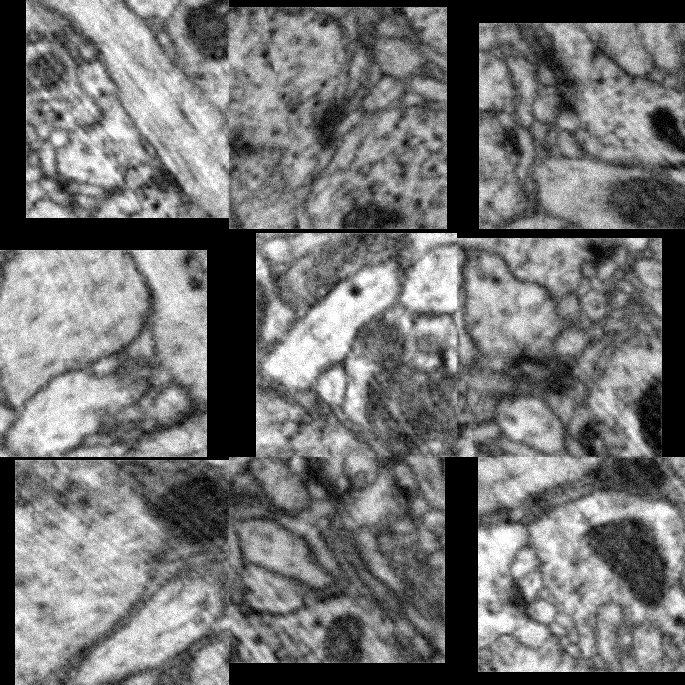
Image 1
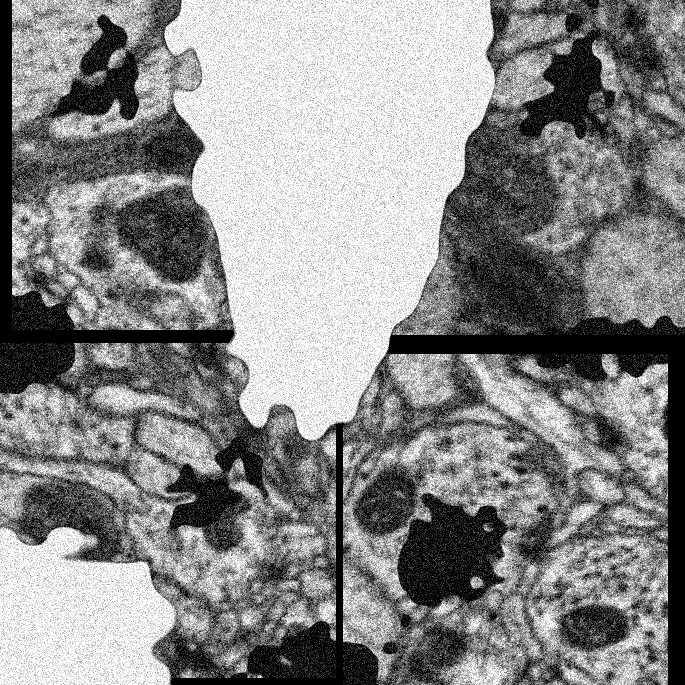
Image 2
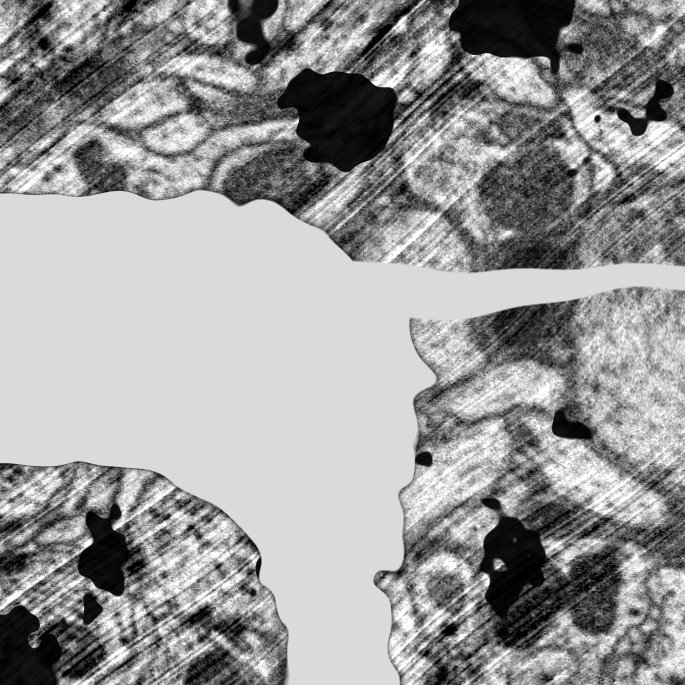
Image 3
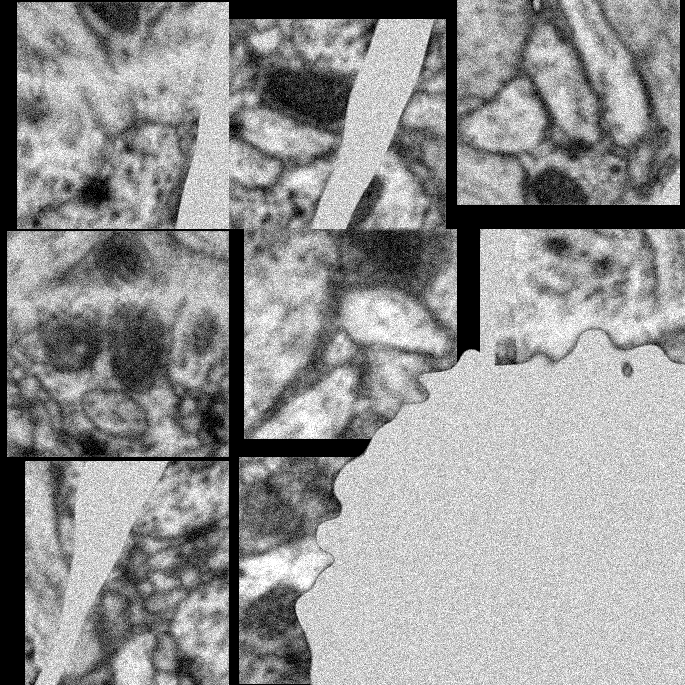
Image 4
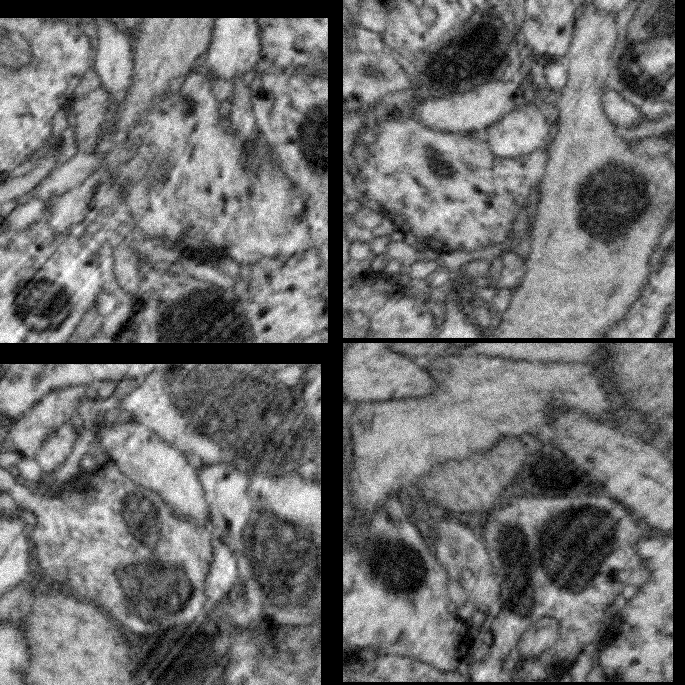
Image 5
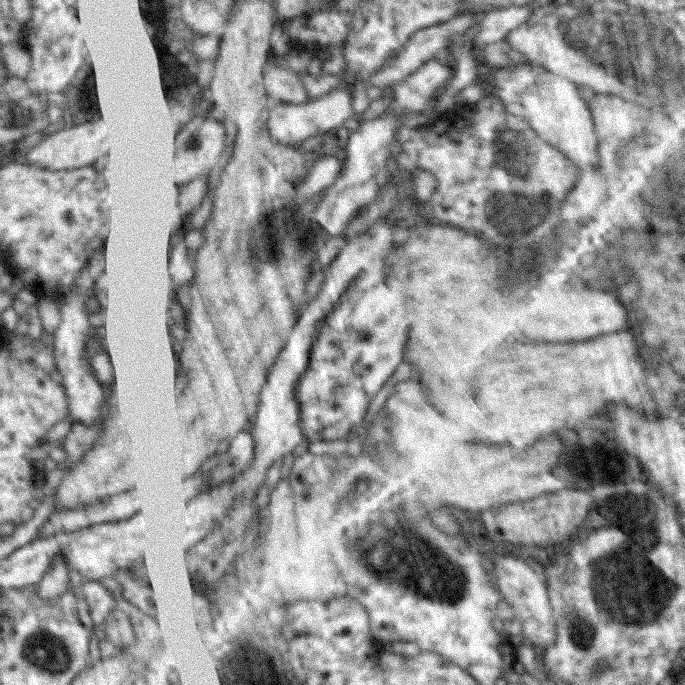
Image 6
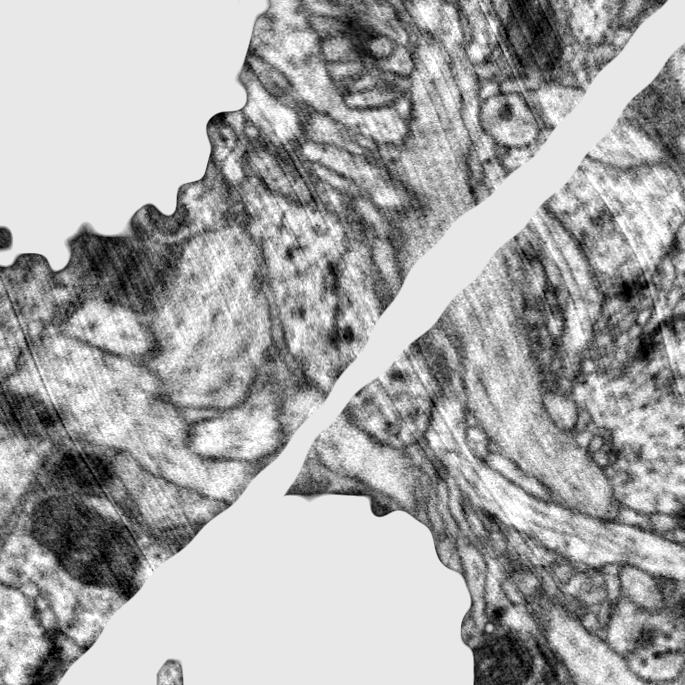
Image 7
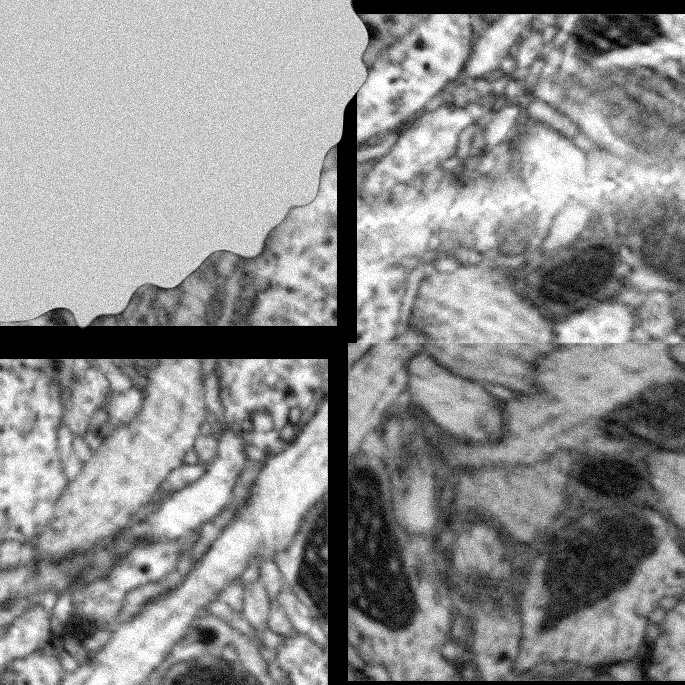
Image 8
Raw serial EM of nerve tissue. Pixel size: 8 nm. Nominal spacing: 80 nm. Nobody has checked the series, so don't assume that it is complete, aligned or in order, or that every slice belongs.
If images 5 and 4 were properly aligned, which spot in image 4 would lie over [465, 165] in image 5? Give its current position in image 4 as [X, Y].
[312, 197]

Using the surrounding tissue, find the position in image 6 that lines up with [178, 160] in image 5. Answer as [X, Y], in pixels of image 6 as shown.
[211, 519]

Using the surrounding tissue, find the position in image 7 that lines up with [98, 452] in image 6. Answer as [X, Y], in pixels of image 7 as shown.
[552, 439]

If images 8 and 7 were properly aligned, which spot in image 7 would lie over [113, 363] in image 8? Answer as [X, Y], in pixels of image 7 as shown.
[572, 366]

